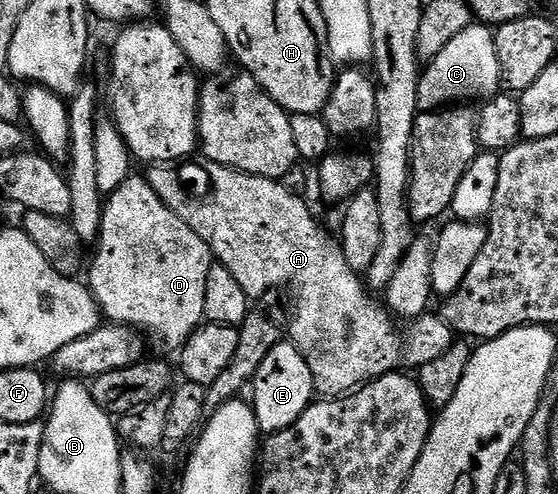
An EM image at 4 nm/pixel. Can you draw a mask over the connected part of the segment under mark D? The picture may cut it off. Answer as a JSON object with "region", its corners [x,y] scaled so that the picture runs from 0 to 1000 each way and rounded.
{"region":[[[231,354],[204,389],[192,393],[179,478],[168,502],[172,522],[165,528],[154,577],[195,652],[228,658],[260,676],[274,674],[283,688],[310,702],[328,698],[337,680],[358,664],[367,648],[366,589],[376,506],[364,484],[265,377],[256,356]]]}

